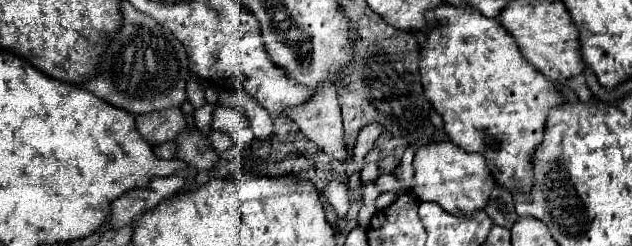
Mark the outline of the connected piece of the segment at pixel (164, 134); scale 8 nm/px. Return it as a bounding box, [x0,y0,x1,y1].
[136,108,186,146]

